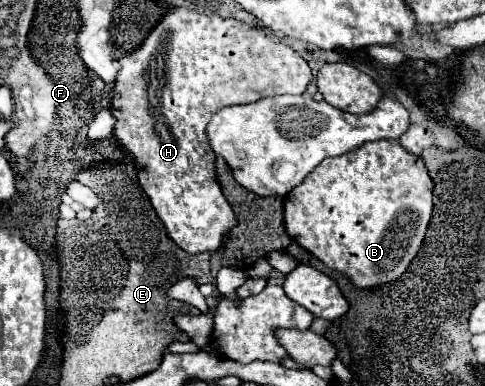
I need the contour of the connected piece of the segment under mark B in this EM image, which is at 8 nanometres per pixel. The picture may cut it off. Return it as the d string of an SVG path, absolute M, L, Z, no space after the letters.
M372 141L350 153L326 157L294 187L284 199L284 225L288 235L326 267L348 277L354 287L372 289L398 279L418 255L434 209L432 191L434 183L418 155L408 153L398 141Z

